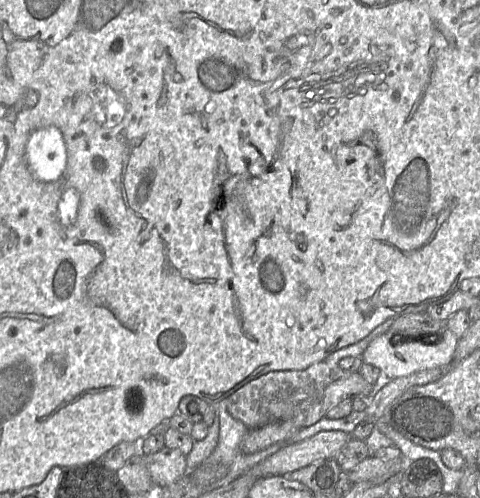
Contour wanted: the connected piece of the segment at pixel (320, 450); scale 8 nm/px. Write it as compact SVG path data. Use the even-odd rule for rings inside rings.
M322 431L311 438L283 447L246 473L256 479L274 475L285 475L336 454L351 439L351 434L343 431Z

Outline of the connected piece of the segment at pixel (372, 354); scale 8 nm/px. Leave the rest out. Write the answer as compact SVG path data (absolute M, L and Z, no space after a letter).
M446 327L444 331L436 332L433 336L407 339L398 344L392 343L393 336L400 335L393 334L388 330L386 333L376 337L361 356L364 363L371 364L380 369L384 380L392 380L418 371L445 367L454 363L454 354L459 339Z

